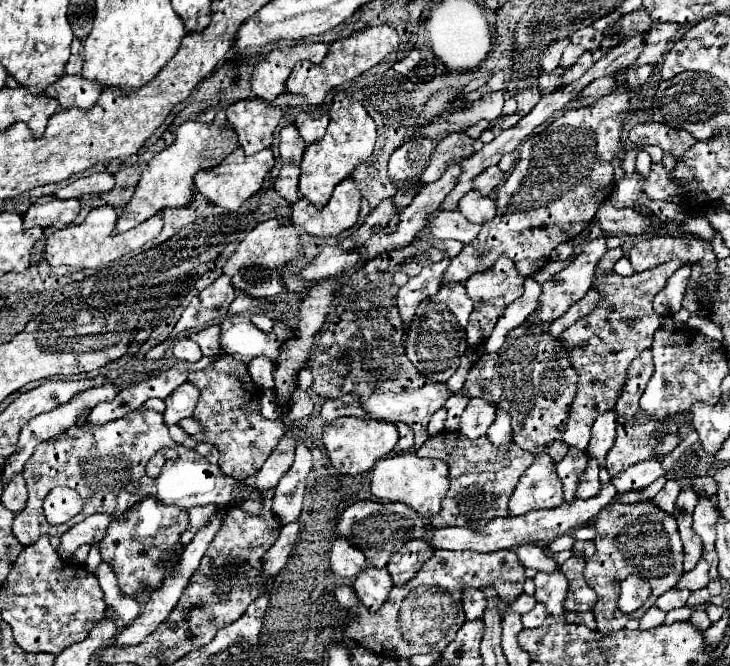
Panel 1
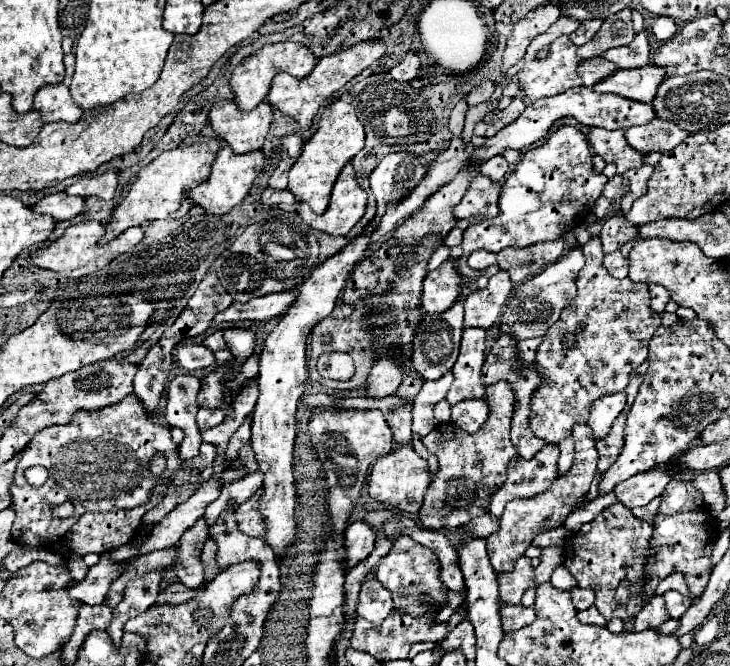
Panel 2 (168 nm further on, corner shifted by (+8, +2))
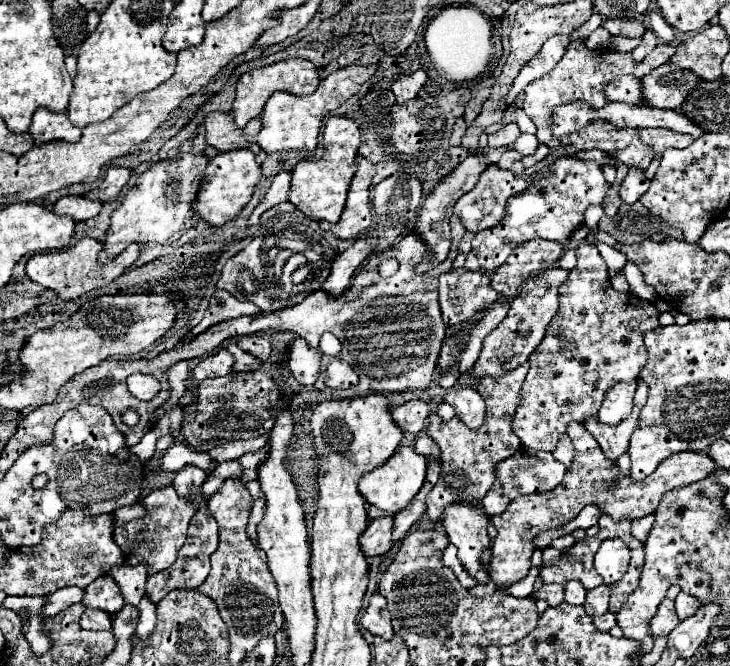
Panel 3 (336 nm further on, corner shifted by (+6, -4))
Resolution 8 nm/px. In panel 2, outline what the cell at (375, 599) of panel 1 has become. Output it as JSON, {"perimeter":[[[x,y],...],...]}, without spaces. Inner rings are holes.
{"perimeter":[[[373,577],[365,579],[361,583],[359,591],[359,603],[357,603],[357,615],[365,617],[373,625],[379,625],[393,609],[391,593]]]}

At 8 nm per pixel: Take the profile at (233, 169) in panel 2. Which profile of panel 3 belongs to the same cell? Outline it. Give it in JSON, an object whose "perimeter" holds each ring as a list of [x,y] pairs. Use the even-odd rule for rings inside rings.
{"perimeter":[[[249,149],[219,153],[217,157],[209,159],[209,165],[201,179],[199,195],[193,201],[193,211],[201,219],[205,219],[209,225],[223,227],[227,221],[235,219],[239,215],[239,211],[249,203],[259,179],[261,179],[261,167],[257,165],[255,155]]]}

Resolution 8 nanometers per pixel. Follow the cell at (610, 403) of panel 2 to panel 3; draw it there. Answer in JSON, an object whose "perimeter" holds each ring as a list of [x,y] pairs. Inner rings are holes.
{"perimeter":[[[637,381],[615,383],[615,387],[611,387],[611,391],[607,391],[597,417],[603,423],[621,423],[623,419],[627,419],[627,415],[631,413],[631,407],[633,407],[635,389],[637,389]]]}

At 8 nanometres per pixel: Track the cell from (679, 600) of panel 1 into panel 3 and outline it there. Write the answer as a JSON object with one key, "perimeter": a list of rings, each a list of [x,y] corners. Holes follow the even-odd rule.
{"perimeter":[[[681,591],[681,593],[677,595],[677,599],[675,599],[675,607],[677,607],[677,615],[679,615],[679,619],[683,621],[683,619],[695,615],[697,609],[701,607],[701,603],[699,603],[695,597],[691,597],[689,593],[683,593],[683,591]]]}

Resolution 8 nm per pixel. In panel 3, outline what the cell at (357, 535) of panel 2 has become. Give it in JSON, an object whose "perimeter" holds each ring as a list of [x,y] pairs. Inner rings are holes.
{"perimeter":[[[391,515],[373,519],[361,537],[363,553],[367,557],[377,557],[377,555],[389,553],[393,547],[391,535],[393,535],[393,517]]]}

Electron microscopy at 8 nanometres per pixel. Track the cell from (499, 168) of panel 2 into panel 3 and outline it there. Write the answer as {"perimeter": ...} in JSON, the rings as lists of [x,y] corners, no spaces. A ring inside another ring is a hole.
{"perimeter":[[[507,149],[503,155],[501,155],[501,161],[497,163],[497,167],[501,169],[509,169],[513,173],[521,173],[523,171],[523,163],[521,163],[523,155],[515,149]]]}

